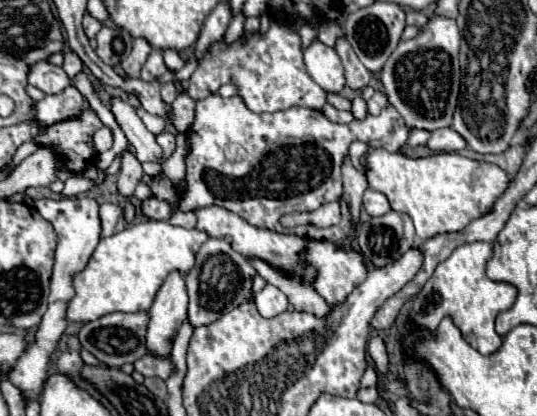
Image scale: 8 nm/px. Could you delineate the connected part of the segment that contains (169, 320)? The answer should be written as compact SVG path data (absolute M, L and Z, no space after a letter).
M173 270L163 286L159 288L153 306L149 308L149 330L147 330L147 346L151 354L169 356L171 352L171 336L177 334L179 326L187 318L187 288L185 276Z

